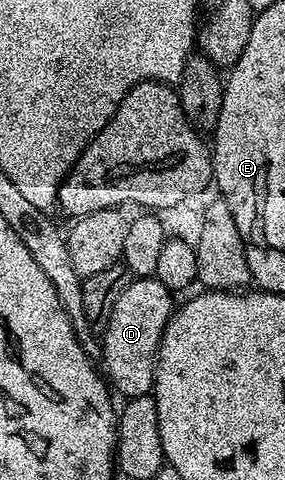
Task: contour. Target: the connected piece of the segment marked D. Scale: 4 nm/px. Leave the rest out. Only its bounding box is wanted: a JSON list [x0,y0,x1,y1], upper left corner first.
[100,278,176,399]

